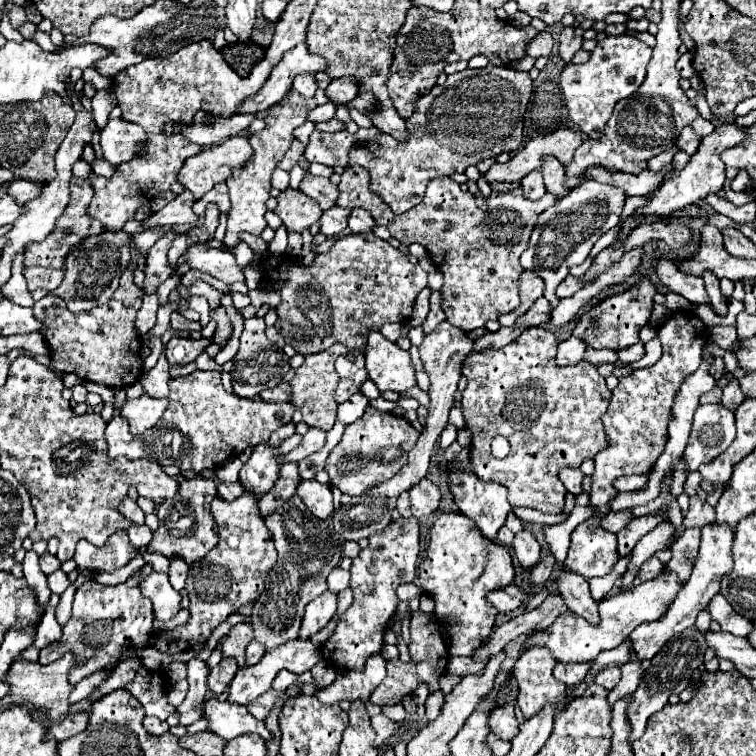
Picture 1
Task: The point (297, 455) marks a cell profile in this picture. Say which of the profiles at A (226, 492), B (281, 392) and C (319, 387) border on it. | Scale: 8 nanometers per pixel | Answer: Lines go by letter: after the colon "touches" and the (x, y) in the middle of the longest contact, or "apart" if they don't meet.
A: apart
B: apart
C: touches (318, 428)

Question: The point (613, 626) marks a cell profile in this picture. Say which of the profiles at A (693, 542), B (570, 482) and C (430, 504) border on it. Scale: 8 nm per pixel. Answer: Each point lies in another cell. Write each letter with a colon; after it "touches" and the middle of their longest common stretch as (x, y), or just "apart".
A: touches (675, 573)
B: apart
C: apart

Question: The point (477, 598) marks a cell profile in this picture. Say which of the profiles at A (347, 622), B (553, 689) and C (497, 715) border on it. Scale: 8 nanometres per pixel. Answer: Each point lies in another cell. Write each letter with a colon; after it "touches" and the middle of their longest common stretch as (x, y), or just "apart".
A: touches (417, 569)
B: apart
C: apart

